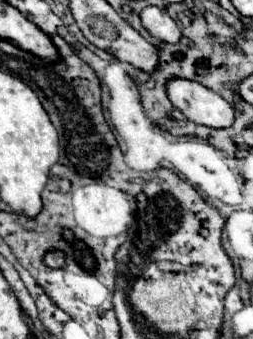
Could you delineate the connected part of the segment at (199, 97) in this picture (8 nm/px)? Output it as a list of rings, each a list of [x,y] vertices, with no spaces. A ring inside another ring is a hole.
[[[173,77],[167,81],[167,97],[189,121],[213,129],[231,127],[235,119],[233,107],[215,91],[189,79]]]

